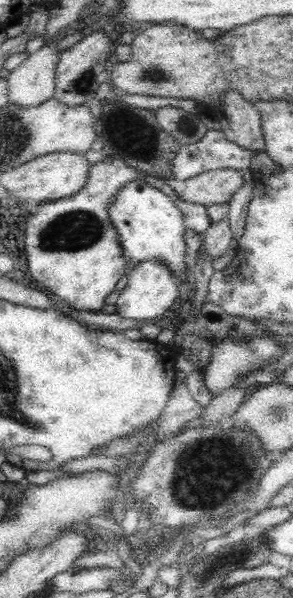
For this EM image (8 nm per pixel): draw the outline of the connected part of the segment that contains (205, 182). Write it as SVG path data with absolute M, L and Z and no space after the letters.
M218 169L200 173L186 180L184 191L177 196L186 203L208 207L228 202L242 187L242 172L235 169Z

